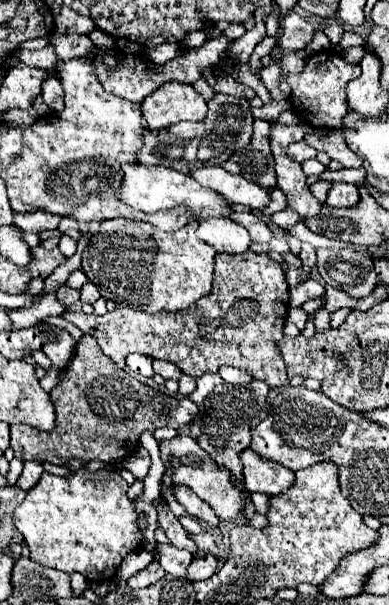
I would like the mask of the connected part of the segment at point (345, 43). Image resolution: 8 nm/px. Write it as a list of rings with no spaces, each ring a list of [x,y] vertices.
[[[353,30],[345,31],[341,42],[339,43],[338,47],[336,47],[336,50],[338,52],[343,52],[344,50],[348,49],[352,46],[363,46],[365,44],[364,39],[358,34],[357,32]]]

